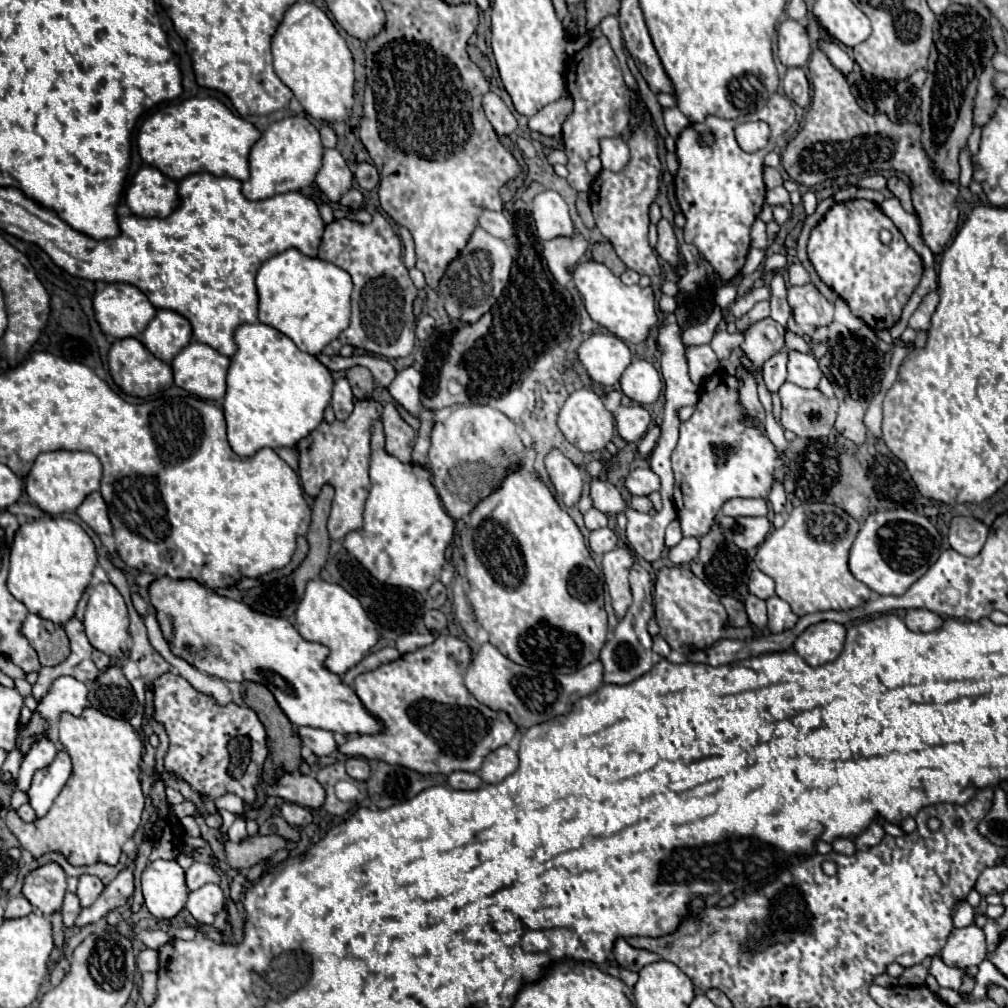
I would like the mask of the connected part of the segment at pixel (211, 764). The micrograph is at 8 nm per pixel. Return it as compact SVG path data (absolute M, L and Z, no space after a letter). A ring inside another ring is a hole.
M162 674L154 680L154 718L166 728L170 748L164 758L168 772L178 774L186 780L194 792L206 796L208 812L214 812L212 800L226 792L238 794L246 804L256 800L256 784L260 780L262 764L268 756L266 732L254 710L246 706L218 706L212 698L198 694L190 682L178 674ZM234 756L234 774L232 774ZM238 776L238 778L236 778Z

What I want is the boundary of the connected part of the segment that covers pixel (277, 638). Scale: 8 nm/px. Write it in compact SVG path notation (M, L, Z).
M162 576L148 586L148 596L150 604L156 610L156 620L160 624L160 630L162 622L170 622L170 634L164 634L164 638L170 644L172 654L186 660L196 670L228 682L252 680L264 684L278 700L288 720L296 726L314 726L338 734L378 734L378 730L382 728L382 724L372 714L368 714L362 702L358 702L354 690L342 684L340 676L330 674L322 666L328 654L326 646L306 642L286 618L256 612L244 602L216 594L198 580L174 580L170 576Z

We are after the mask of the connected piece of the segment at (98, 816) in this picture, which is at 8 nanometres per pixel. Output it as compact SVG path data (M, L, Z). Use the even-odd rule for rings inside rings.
M86 708L80 716L62 714L60 742L70 754L74 770L52 808L32 823L24 822L11 809L6 814L6 826L34 858L46 852L60 852L72 866L96 862L114 866L120 860L122 844L134 836L142 820L144 794L138 780L142 740L126 720Z

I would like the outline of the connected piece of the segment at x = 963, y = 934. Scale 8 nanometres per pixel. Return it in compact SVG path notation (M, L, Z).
M976 924L966 928L954 928L942 948L942 960L948 966L976 966L988 956L986 950L986 936L984 930Z

